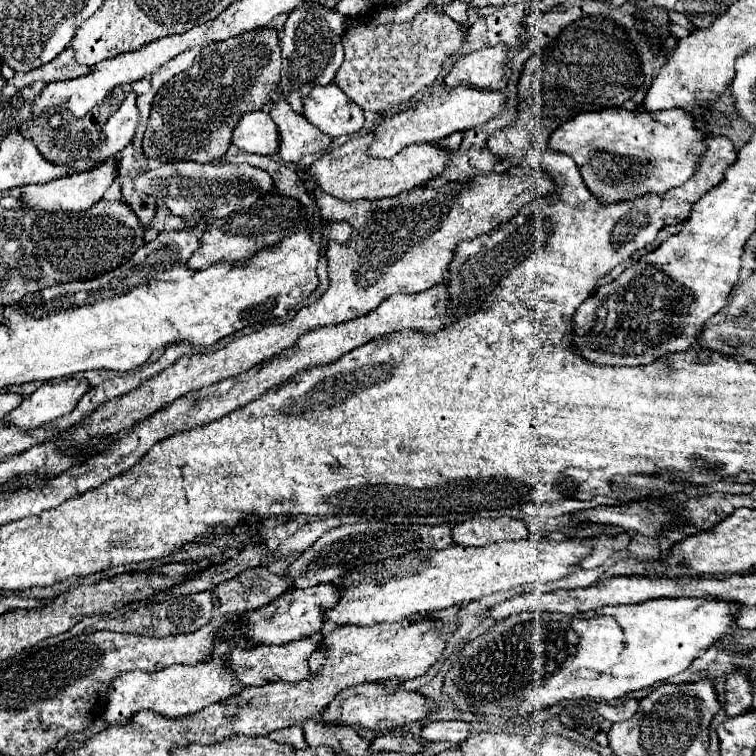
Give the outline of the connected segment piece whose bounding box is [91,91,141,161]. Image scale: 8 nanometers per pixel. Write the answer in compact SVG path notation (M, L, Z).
M129 91L125 101L121 103L121 107L109 117L107 125L103 127L103 141L97 149L97 153L91 153L93 161L103 161L107 157L115 157L123 147L127 147L133 141L135 131L141 121L135 97L137 97L135 91Z

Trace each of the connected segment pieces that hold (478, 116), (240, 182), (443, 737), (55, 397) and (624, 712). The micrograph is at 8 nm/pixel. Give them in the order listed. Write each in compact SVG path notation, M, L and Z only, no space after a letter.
M433 85L433 89L429 93L425 93L407 111L381 119L381 123L375 127L377 137L369 147L369 155L393 157L395 153L399 153L403 147L411 145L411 143L441 141L455 131L473 129L477 125L491 121L493 117L499 117L503 113L503 109L505 109L505 93L501 93L501 91L487 91L487 89L483 91L483 89L473 89L473 87L465 87L465 85L457 85L457 87Z
M175 161L141 173L135 179L137 191L155 195L163 201L173 215L193 217L197 211L197 229L205 231L209 225L237 209L247 209L263 195L273 193L273 179L267 171L251 167L247 163L205 163L197 165L193 161Z
M435 721L421 729L423 741L447 741L451 745L461 745L471 735L471 723L467 721Z
M83 377L63 379L55 383L41 385L33 395L25 397L23 405L13 409L5 423L17 427L19 431L31 431L45 423L51 423L67 413L71 413L83 393L89 391L89 385Z
M625 699L625 701L615 703L615 705L609 705L609 703L599 703L597 705L597 713L603 715L611 723L629 719L631 715L637 713L637 709L639 709L639 701L637 699Z

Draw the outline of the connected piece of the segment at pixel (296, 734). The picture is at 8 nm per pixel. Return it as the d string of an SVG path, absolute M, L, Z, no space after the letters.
M293 725L289 729L281 729L281 733L271 733L269 735L273 741L279 743L289 743L293 747L305 747L305 739L303 739L303 731L299 725Z

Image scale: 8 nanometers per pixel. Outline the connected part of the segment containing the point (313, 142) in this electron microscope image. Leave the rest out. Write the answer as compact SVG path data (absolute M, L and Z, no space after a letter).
M285 99L273 103L271 117L277 123L281 135L279 155L287 163L299 163L301 157L325 151L333 143L329 135L321 133L315 125L309 125L309 121L305 121L303 115L295 115Z

